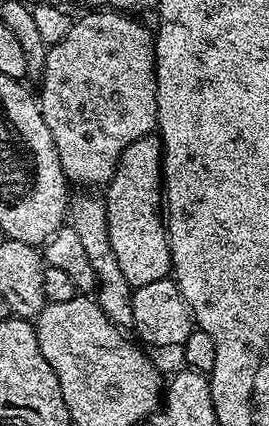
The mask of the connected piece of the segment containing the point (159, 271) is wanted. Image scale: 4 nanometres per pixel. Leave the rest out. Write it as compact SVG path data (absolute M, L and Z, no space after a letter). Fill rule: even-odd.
M151 133L144 135L132 141L132 145L128 145L118 158L118 164L114 170L114 175L110 182L105 184L104 198L106 201L106 212L108 213L108 241L112 241L112 253L116 253L116 262L120 265L120 270L124 273L124 281L128 281L131 288L143 287L144 285L152 285L152 281L160 281L167 278L171 274L170 266L170 238L166 232L166 221L164 218L164 184L162 181L162 140L157 134Z

